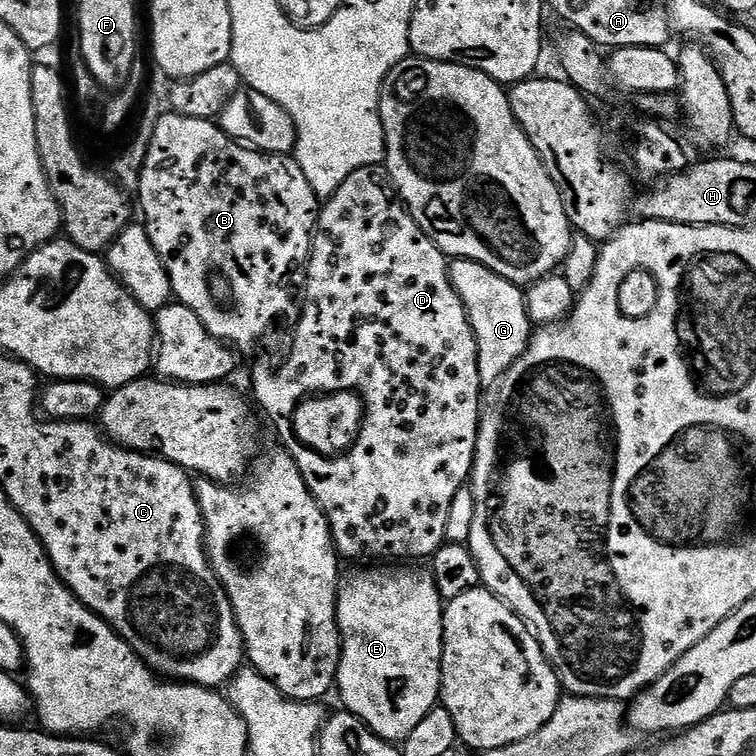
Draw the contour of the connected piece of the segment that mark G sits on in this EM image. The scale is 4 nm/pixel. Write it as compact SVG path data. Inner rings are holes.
M453 259L450 264L450 275L452 285L456 287L456 293L462 298L464 308L468 312L468 320L476 335L480 383L484 386L488 386L488 384L495 386L506 374L506 370L510 370L510 366L514 366L514 362L518 362L518 358L528 348L528 342L534 335L534 325L528 316L528 301L525 293L522 291L521 285L512 284L494 270L473 260Z

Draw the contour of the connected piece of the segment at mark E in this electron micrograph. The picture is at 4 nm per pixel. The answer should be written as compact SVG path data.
M372 566L369 572L360 572L343 581L336 598L336 621L340 624L340 639L342 647L340 650L340 669L336 675L335 687L340 688L340 696L344 699L343 707L352 715L357 716L369 730L389 742L403 742L430 714L432 708L437 707L440 698L440 663L442 662L442 650L444 649L444 605L445 601L440 599L440 591L434 582L431 571L419 572L416 566Z

